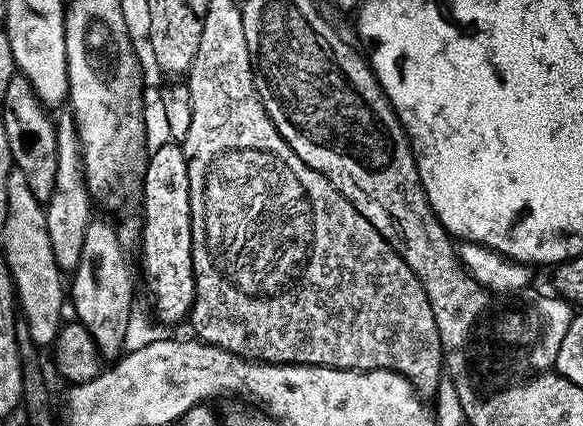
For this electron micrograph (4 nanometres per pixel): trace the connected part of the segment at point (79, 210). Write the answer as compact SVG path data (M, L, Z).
M64 114L55 120L57 134L57 183L53 185L53 194L45 201L49 246L53 246L53 258L57 258L59 271L64 274L74 273L81 262L81 246L85 246L85 230L89 230L93 213L93 197L87 189L87 179L83 173L83 152L75 129L75 118Z

